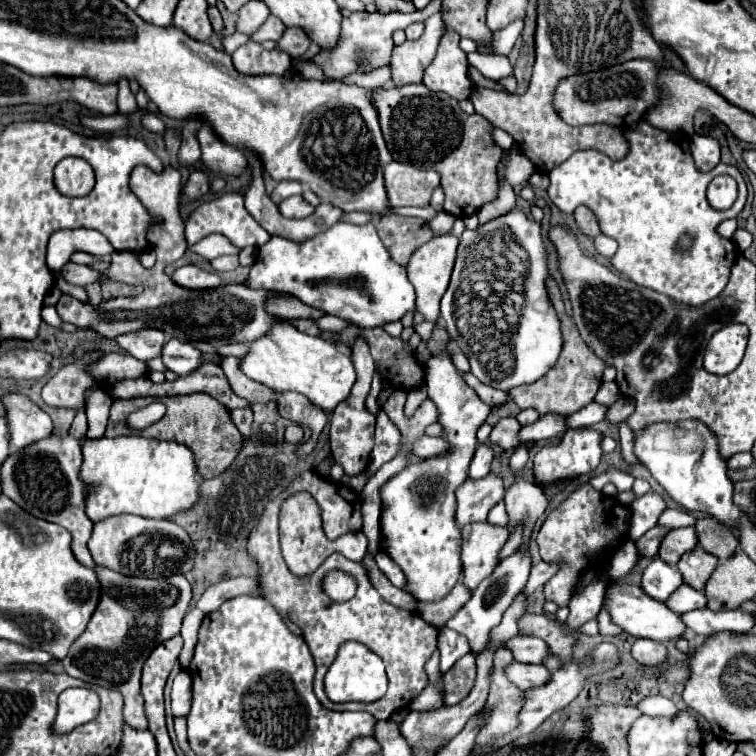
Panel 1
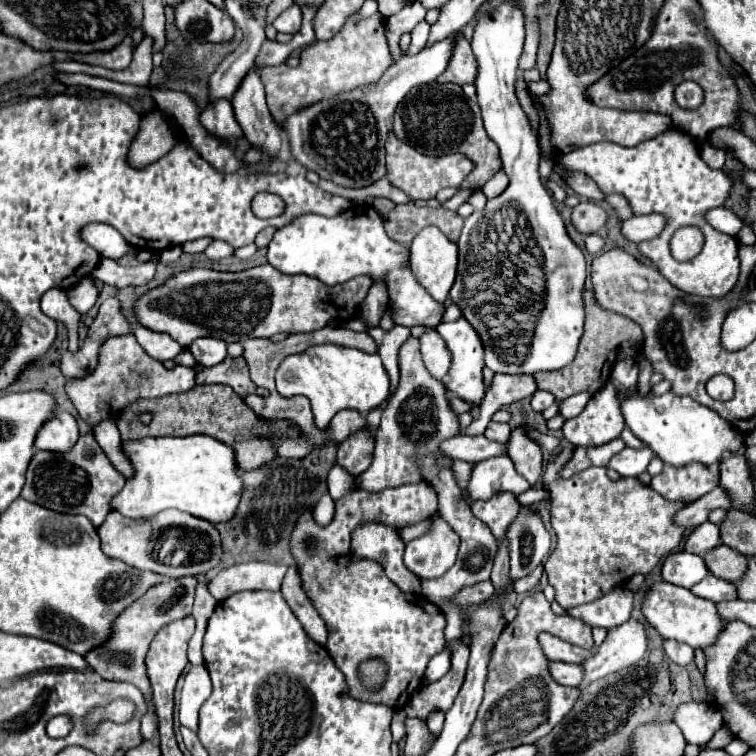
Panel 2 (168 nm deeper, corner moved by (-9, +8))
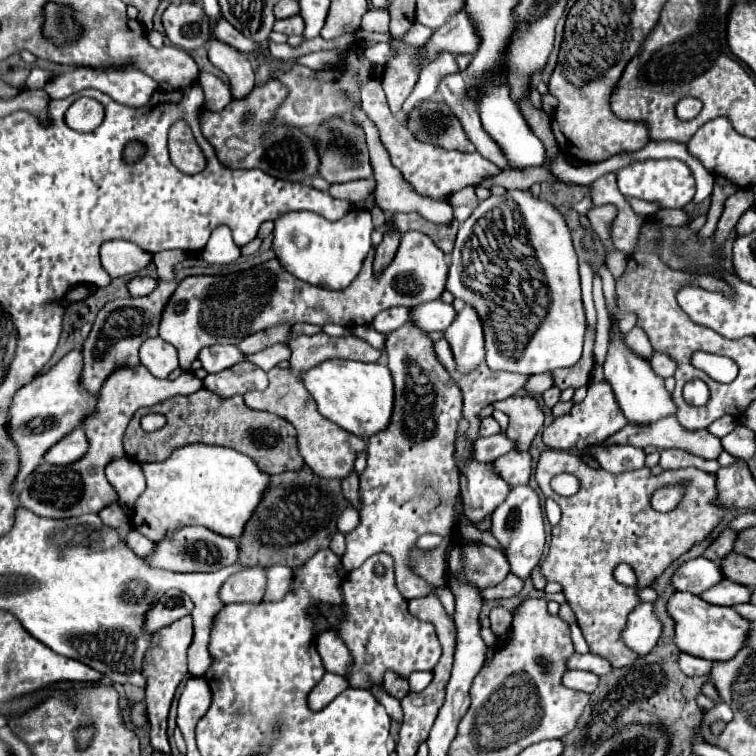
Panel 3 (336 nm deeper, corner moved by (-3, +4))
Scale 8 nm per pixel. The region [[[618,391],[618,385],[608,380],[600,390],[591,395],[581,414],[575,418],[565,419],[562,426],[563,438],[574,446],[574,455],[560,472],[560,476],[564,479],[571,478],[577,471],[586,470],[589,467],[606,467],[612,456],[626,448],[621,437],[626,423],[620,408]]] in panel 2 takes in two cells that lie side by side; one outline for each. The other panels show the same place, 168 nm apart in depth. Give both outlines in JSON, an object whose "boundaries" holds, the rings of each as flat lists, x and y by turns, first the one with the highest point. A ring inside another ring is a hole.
{"boundaries":[[[608,380,591,395,581,414,565,419,563,438,572,446,598,446,618,438,626,423,620,408,618,385]],[[621,437,598,446,574,446,574,455,570,461,567,461,560,472,564,479,571,478,573,474,580,470,586,470,589,467,606,467,612,456,626,448,626,444]]]}

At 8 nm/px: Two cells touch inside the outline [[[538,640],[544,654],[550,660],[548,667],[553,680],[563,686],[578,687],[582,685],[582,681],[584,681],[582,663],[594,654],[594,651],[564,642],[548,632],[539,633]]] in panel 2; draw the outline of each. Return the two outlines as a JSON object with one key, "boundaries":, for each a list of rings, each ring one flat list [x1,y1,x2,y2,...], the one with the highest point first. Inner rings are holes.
{"boundaries":[[[548,632,539,633,538,640,544,654,548,660,556,662,566,662,573,664,582,664,584,660,587,660,594,651,592,649,586,650,569,642,552,636]],[[550,661,548,667,553,680,563,686,578,687,584,681,582,664]]]}

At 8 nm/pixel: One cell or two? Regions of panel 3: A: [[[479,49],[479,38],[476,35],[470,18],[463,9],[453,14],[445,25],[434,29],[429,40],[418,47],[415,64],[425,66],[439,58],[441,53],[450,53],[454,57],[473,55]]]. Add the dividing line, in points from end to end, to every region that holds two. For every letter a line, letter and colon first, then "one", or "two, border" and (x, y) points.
A: one

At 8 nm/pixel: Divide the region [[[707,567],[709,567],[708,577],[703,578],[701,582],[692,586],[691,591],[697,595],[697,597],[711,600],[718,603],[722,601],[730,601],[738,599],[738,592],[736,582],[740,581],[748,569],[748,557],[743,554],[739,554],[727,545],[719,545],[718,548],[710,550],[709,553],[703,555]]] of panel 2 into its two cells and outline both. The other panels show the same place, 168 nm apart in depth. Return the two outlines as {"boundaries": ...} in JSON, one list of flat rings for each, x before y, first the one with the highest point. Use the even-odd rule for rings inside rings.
{"boundaries":[[[719,545,703,555,710,574,729,582,740,581,748,569,748,557,727,545]],[[708,574,701,582,692,586,691,591,697,597,718,603,738,599,736,583,717,578,714,574]]]}

